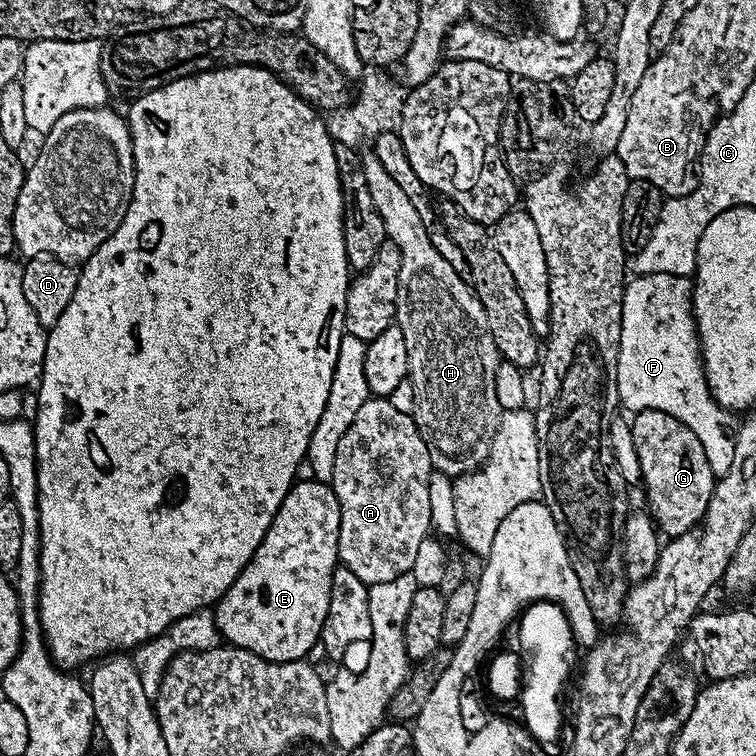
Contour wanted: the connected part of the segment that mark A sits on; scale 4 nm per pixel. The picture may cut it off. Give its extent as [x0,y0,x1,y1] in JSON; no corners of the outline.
[330,398,434,584]

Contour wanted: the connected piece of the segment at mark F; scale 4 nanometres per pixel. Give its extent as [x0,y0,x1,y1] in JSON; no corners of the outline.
[618,272,734,478]

